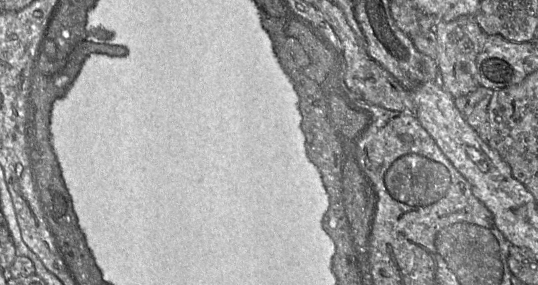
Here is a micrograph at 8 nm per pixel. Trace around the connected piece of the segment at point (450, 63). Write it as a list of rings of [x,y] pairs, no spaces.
[[[461,16],[452,21],[438,20],[435,25],[437,38],[437,65],[441,76],[441,86],[455,99],[476,90],[480,84],[476,58],[486,40],[474,16]]]

